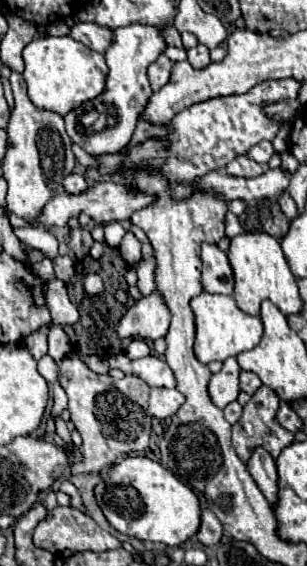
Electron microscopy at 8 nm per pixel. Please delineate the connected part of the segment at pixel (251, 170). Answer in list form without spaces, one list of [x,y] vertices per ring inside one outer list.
[[[240,155],[238,159],[234,159],[226,165],[226,173],[234,175],[234,177],[256,177],[256,175],[266,173],[268,169],[270,169],[268,163],[256,163],[252,159],[248,159],[246,155]]]

